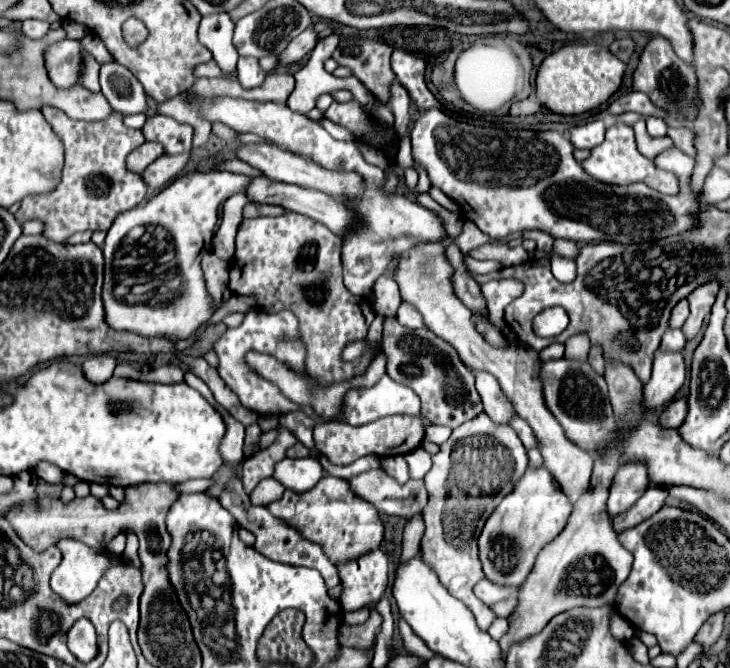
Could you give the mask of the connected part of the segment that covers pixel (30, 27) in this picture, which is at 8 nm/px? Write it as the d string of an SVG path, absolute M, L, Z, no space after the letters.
M28 19L28 21L22 21L22 33L30 39L40 39L48 33L50 25L48 21L36 21L36 19Z

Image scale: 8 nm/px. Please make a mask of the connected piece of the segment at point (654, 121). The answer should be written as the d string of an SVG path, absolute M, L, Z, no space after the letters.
M648 117L646 119L646 127L648 127L648 133L652 137L664 137L666 131L668 131L668 125L660 117Z

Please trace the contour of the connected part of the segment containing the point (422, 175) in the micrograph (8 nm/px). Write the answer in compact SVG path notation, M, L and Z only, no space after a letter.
M417 170L419 174L418 185L416 185L416 189L410 189L408 193L416 199L416 195L420 195L420 193L428 193L430 191L430 181L427 173L423 170Z

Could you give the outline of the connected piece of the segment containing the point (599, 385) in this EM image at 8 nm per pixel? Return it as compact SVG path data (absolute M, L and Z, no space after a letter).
M556 359L546 361L540 371L540 379L544 383L544 399L552 415L564 427L568 439L572 439L578 447L592 453L602 447L602 443L610 443L614 437L614 413L608 401L608 389L602 375L598 375L588 361L574 359Z

